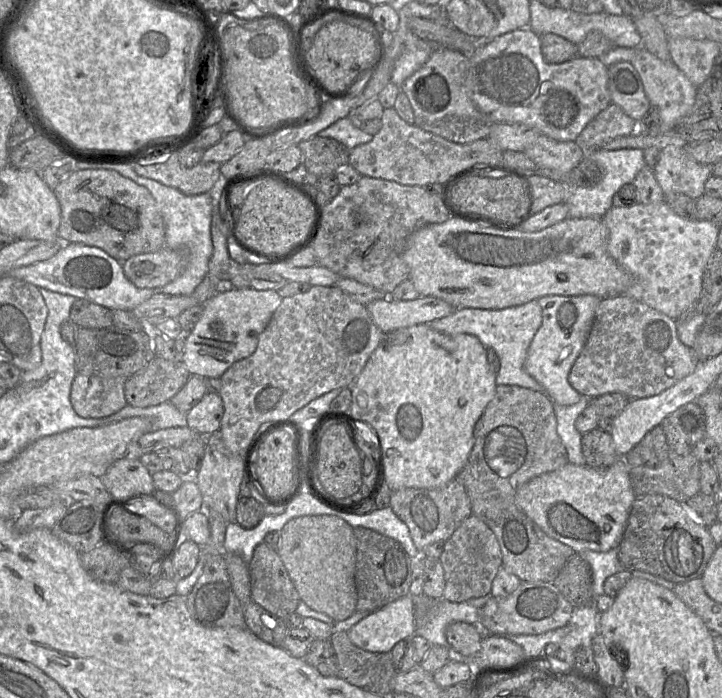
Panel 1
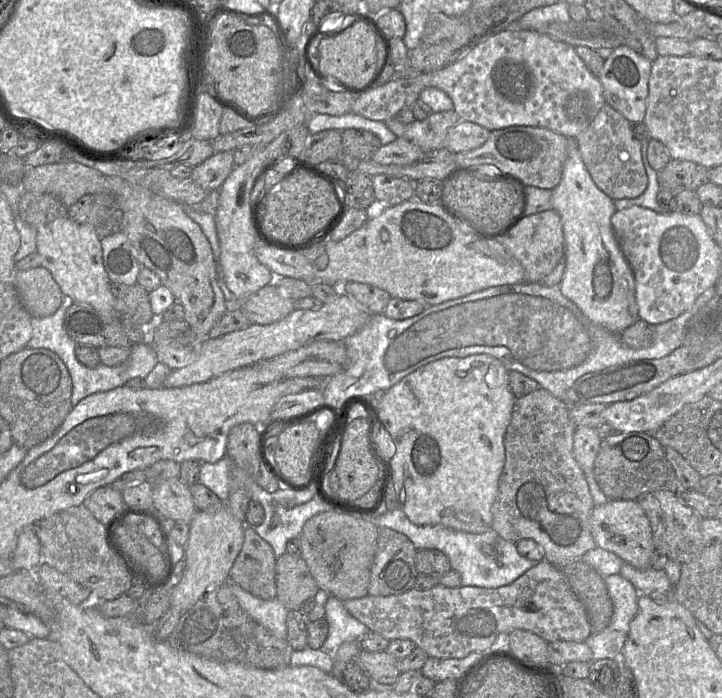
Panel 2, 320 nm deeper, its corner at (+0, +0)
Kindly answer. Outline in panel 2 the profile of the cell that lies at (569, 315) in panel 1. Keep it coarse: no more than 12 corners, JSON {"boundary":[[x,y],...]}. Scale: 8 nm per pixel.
{"boundary":[[576,140],[552,208],[561,294],[619,335],[639,319],[614,201]]}

